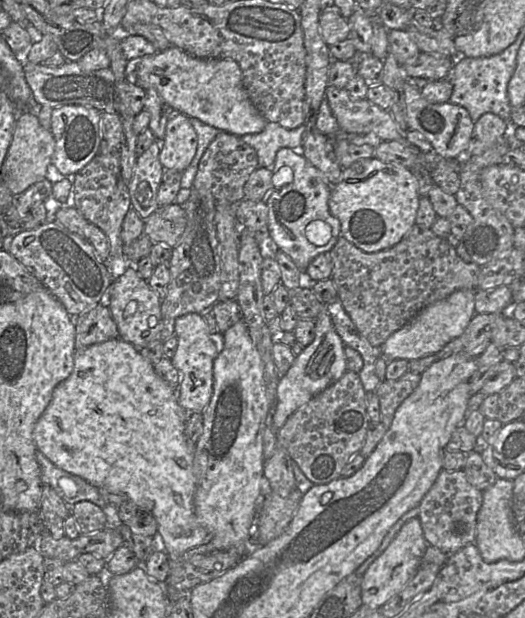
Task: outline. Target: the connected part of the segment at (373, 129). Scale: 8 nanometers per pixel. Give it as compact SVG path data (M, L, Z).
M326 88L332 114L341 132L361 136L374 136L379 140L400 141L406 133L401 131L389 111L381 109L369 100L353 100L345 88Z

